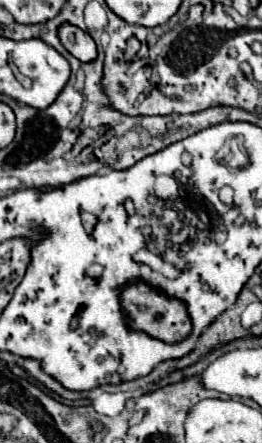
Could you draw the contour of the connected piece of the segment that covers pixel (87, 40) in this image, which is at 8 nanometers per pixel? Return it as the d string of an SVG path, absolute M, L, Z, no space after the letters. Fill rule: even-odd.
M62 23L62 27L58 27L58 37L60 37L62 45L74 57L78 57L80 61L92 61L92 59L96 59L96 43L80 27L74 27L70 23Z

